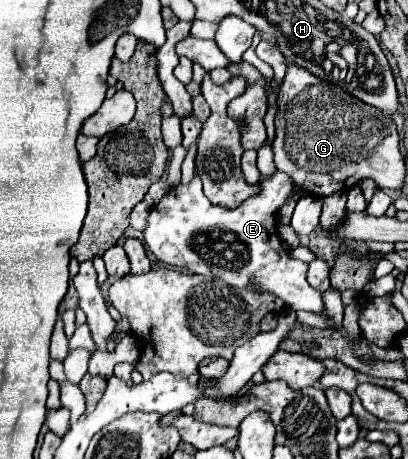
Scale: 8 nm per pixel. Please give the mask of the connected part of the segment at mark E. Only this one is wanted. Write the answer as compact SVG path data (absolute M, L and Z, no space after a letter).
M275 171L271 177L261 179L257 195L243 201L237 209L225 211L223 207L209 203L203 195L201 179L195 173L187 185L179 183L171 187L151 209L143 239L149 251L171 267L219 277L237 289L255 285L255 289L279 297L289 309L319 313L323 311L323 299L305 279L307 265L289 257L277 233L277 211L287 199L301 199L301 195L303 191L287 173Z

